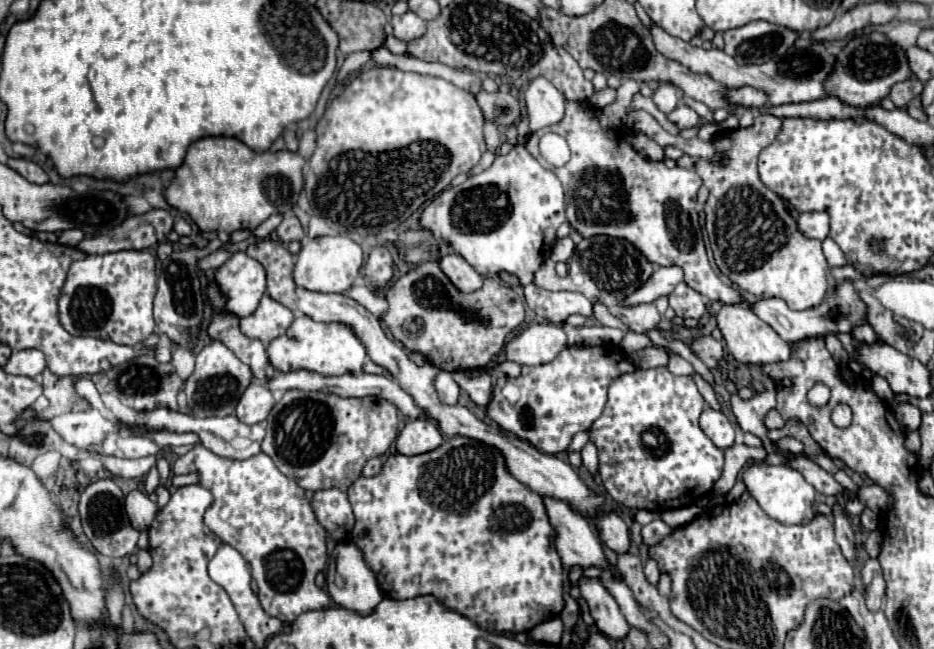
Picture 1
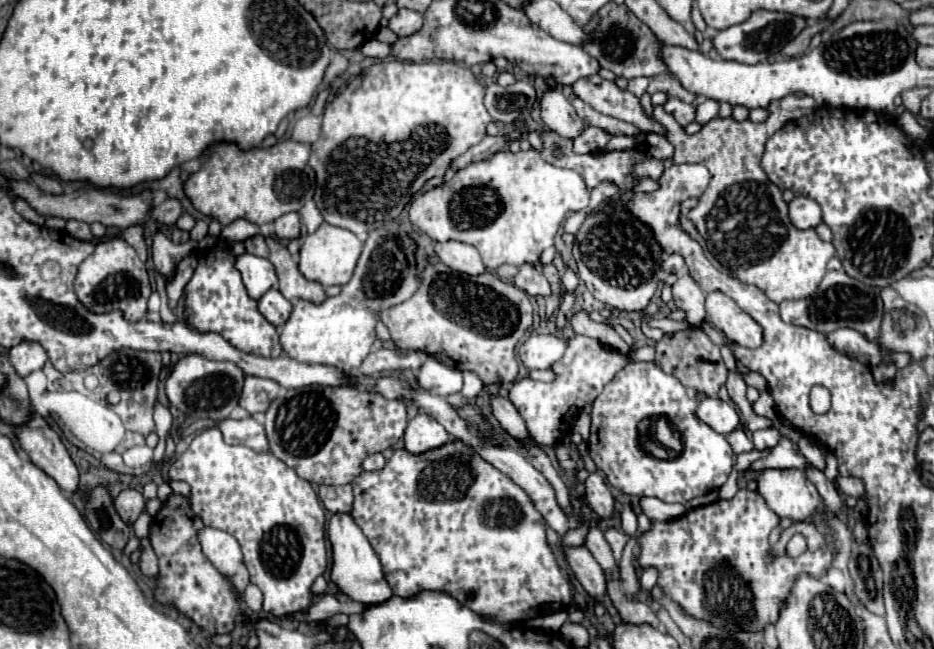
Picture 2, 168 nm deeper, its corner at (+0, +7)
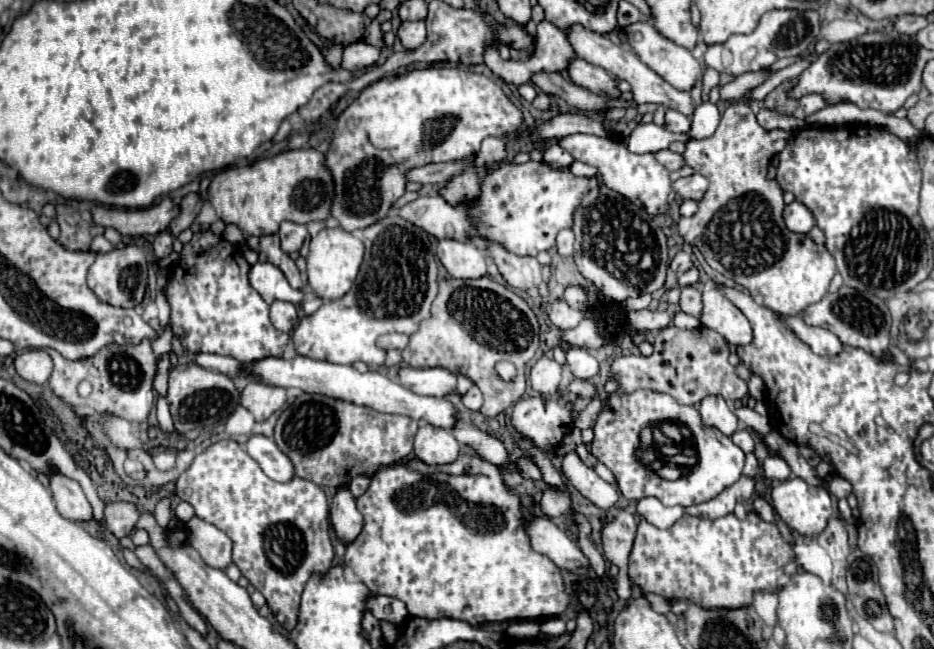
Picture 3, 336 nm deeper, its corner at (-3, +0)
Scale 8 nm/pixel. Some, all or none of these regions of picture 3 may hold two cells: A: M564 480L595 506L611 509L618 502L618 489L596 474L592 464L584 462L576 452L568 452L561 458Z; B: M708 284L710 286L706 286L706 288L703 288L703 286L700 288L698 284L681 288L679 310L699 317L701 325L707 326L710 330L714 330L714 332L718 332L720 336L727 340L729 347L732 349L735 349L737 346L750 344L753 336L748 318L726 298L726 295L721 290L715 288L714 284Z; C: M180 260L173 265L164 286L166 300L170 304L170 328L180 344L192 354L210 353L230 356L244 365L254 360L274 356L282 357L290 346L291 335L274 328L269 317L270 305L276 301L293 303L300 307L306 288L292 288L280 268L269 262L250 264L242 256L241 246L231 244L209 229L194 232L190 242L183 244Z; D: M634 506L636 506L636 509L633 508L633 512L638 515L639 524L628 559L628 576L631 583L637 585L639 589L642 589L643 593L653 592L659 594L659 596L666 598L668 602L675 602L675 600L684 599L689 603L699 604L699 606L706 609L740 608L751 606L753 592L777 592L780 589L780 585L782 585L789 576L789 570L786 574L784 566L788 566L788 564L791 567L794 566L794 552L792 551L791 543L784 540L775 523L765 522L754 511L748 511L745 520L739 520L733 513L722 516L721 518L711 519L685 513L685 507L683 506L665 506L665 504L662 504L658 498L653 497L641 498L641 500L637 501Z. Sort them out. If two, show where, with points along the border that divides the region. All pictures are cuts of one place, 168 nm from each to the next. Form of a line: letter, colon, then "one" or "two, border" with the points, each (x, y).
A: one
B: two, border (700, 288), (702, 306), (700, 316)
C: two, border (251, 266), (248, 273), (248, 281), (251, 287), (269, 305)
D: two, border (684, 512), (674, 523), (664, 528), (653, 525), (643, 516), (638, 518)

